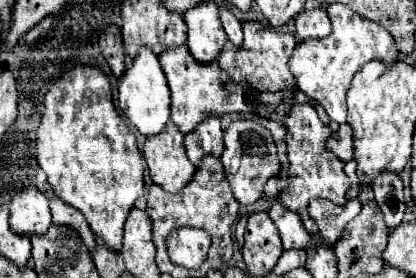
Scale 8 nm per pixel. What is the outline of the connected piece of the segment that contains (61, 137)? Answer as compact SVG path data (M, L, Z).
M76 64L72 70L64 72L62 78L46 92L44 114L36 134L36 160L46 172L52 190L66 204L78 208L86 216L94 234L102 238L108 248L120 248L124 220L134 202L144 194L144 164L136 146L136 136L128 128L126 120L116 112L112 104L110 80L100 68Z

